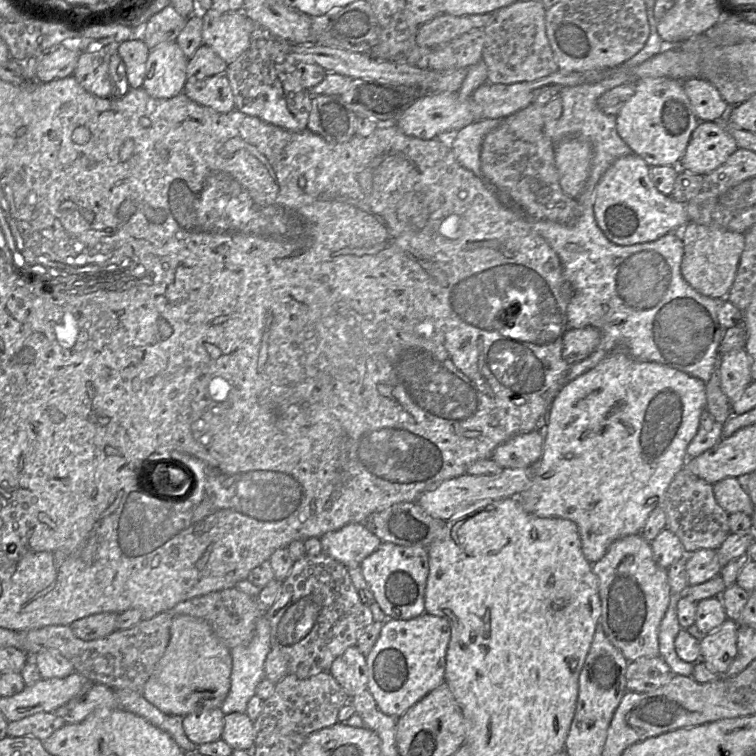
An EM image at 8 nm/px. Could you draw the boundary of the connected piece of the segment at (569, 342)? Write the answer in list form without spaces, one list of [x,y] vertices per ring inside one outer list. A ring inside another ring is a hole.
[[[593,327],[568,329],[563,336],[562,356],[573,365],[588,357],[599,345],[601,333]]]

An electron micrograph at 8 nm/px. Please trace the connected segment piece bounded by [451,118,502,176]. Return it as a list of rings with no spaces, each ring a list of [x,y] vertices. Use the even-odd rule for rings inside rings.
[[[482,119],[462,128],[456,134],[451,149],[457,161],[476,176],[481,176],[480,154],[485,136],[495,129],[502,119]]]

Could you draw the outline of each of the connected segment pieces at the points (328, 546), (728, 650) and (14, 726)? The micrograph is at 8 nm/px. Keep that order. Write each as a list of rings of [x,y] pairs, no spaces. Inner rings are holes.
[[[349,523],[320,538],[322,552],[347,568],[360,566],[361,561],[374,552],[382,542],[363,523]]]
[[[727,618],[714,631],[700,641],[702,661],[708,669],[724,675],[737,654],[737,631],[739,624]]]
[[[39,712],[17,721],[8,722],[7,736],[34,736],[41,741],[47,739],[66,722],[52,712]]]

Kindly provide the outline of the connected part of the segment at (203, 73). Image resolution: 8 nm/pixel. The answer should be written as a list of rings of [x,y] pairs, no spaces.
[[[201,45],[188,60],[187,80],[202,80],[225,74],[227,63],[209,46]]]

